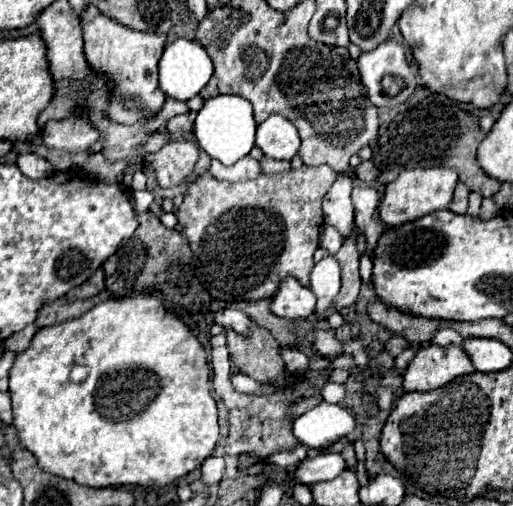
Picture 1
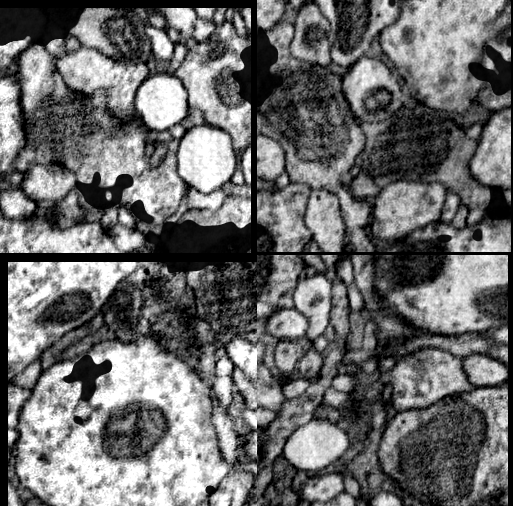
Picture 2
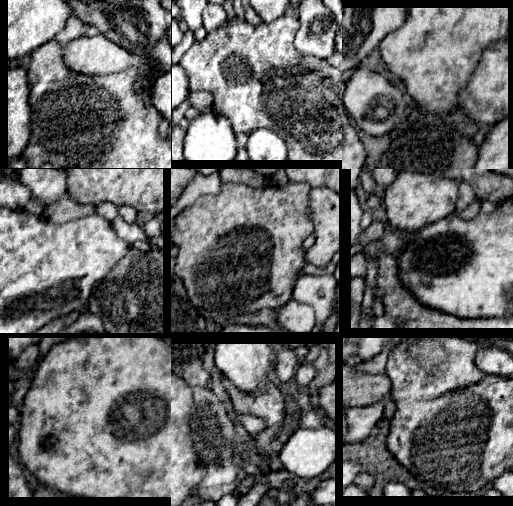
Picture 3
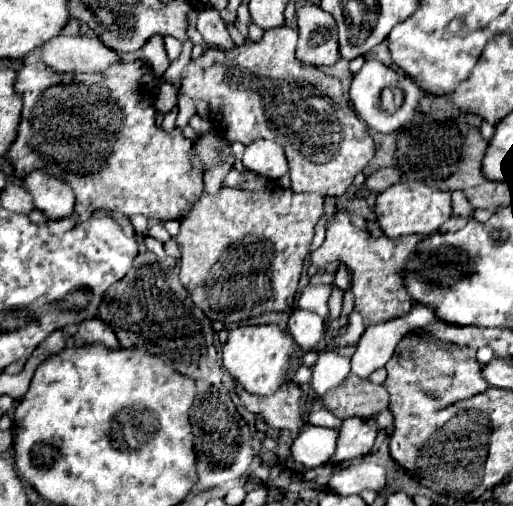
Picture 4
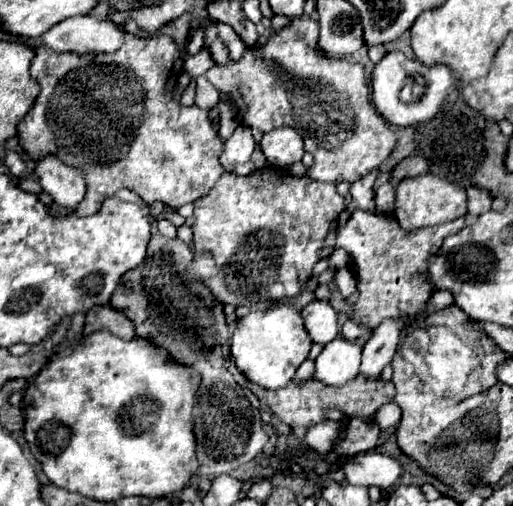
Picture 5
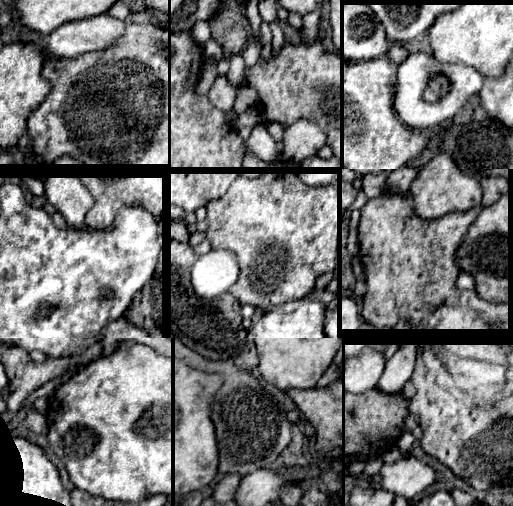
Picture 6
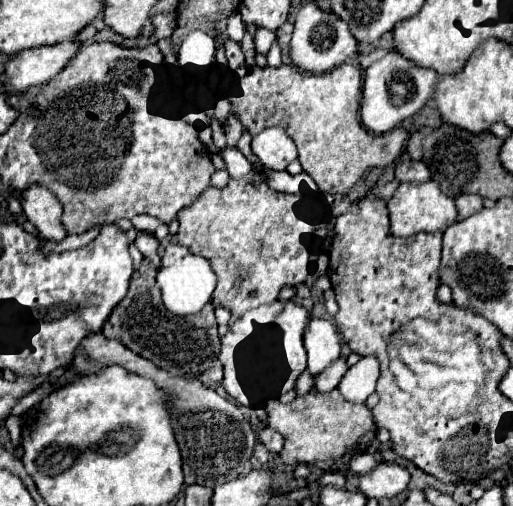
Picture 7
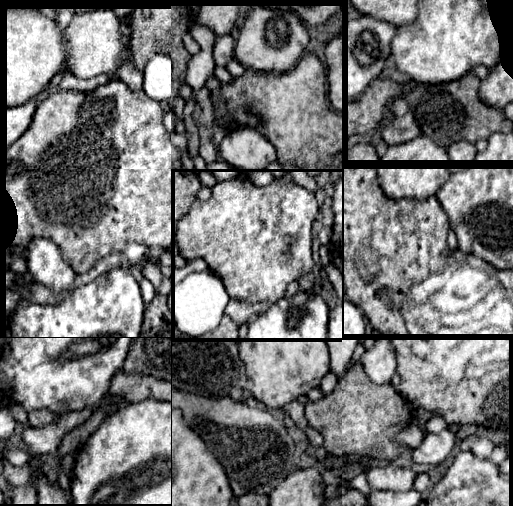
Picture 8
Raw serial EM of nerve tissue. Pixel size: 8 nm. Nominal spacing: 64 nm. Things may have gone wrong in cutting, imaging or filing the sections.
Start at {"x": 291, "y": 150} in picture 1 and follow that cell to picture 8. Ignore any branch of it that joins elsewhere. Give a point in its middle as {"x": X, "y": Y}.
{"x": 246, "y": 148}

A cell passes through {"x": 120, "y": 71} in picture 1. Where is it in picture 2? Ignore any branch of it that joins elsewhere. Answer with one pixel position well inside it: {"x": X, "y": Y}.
{"x": 86, "y": 70}

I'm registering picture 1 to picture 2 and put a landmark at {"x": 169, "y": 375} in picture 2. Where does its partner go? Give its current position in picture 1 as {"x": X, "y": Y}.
{"x": 166, "y": 342}

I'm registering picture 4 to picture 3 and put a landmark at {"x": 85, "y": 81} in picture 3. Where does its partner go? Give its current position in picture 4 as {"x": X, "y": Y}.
{"x": 78, "y": 83}

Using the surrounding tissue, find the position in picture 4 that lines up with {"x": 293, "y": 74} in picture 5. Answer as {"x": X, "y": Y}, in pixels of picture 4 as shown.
{"x": 274, "y": 86}

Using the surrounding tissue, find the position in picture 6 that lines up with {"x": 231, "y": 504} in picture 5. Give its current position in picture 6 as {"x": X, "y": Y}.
{"x": 258, "y": 504}

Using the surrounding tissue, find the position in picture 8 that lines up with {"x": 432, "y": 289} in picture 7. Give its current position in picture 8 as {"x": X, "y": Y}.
{"x": 437, "y": 247}

